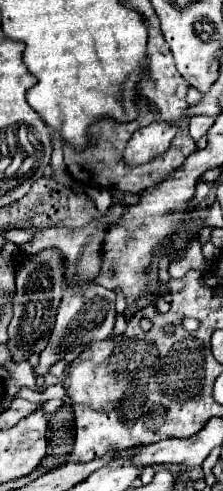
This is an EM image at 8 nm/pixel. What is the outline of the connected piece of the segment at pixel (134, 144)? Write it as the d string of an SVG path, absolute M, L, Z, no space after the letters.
M151 123L135 131L125 147L125 163L129 163L129 167L139 167L153 161L169 149L177 133L179 127L173 127L173 123Z

